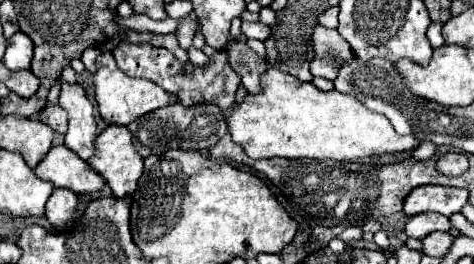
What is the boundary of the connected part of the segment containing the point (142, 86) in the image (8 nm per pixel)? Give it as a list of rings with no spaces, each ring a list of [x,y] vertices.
[[[101,53],[99,59],[99,71],[95,73],[95,97],[97,97],[97,105],[99,105],[99,113],[107,123],[113,125],[129,125],[131,121],[139,119],[141,115],[155,111],[159,107],[171,105],[177,101],[175,95],[163,91],[157,83],[151,83],[149,79],[137,79],[137,77],[129,77],[123,71],[119,71],[115,59],[111,53]]]

